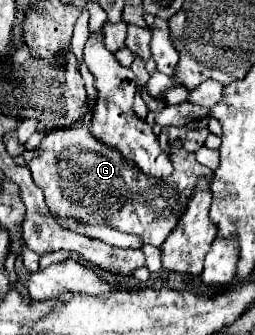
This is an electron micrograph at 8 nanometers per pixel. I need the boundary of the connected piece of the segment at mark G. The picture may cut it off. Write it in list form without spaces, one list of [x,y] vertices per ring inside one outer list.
[[[81,119],[77,125],[71,127],[59,127],[49,131],[43,141],[37,147],[41,151],[39,159],[29,161],[29,169],[33,175],[33,181],[37,187],[43,189],[45,203],[49,207],[49,213],[53,219],[73,219],[77,223],[93,223],[93,225],[107,225],[123,233],[133,233],[143,239],[143,243],[151,245],[161,245],[167,235],[175,229],[175,225],[181,219],[181,213],[185,211],[185,203],[193,195],[195,183],[199,179],[213,181],[213,171],[205,165],[201,165],[195,159],[195,153],[187,151],[185,147],[171,147],[169,149],[169,159],[173,163],[173,173],[165,179],[157,179],[151,175],[145,175],[133,161],[121,155],[119,149],[113,149],[111,145],[105,145],[91,133],[91,121]]]

